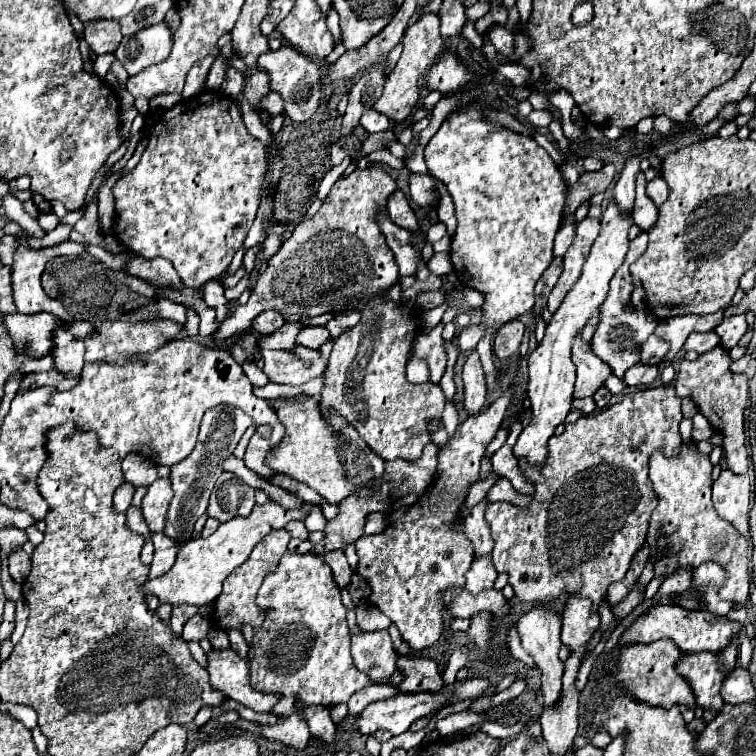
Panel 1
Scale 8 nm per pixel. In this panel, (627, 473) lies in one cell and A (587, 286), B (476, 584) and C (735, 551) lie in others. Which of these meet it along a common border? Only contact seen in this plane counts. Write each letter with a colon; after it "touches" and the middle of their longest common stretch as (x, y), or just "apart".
A: touches (545, 461)
B: touches (493, 564)
C: touches (651, 485)

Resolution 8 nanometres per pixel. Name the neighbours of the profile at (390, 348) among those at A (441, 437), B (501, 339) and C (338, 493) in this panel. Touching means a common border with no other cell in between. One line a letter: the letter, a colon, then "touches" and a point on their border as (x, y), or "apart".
A: touches (430, 429)
B: apart
C: touches (350, 425)

